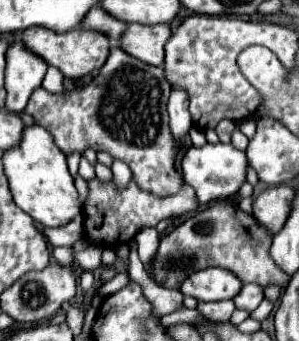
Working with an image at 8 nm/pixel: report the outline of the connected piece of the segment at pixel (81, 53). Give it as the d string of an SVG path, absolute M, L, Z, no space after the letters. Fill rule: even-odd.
M27 28L21 34L23 44L39 54L43 60L47 60L47 64L57 66L63 76L67 78L81 78L85 74L89 74L95 68L101 68L109 56L109 38L103 32L97 30L87 30L87 28L75 28L71 32L65 34L55 34L49 28Z

